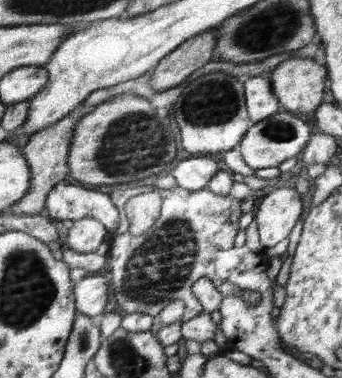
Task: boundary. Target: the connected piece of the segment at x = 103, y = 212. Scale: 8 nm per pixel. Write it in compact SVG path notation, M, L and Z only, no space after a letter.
M61 181L48 193L46 207L54 219L82 220L96 218L115 231L119 227L119 210L114 206L111 196L88 186L74 186Z

